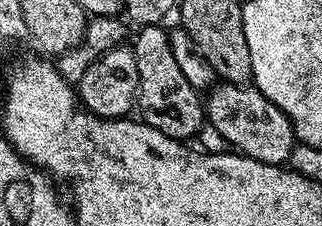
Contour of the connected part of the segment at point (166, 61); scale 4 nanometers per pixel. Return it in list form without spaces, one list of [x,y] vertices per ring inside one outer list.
[[[149,24],[140,27],[138,31],[139,37],[133,43],[139,71],[138,115],[144,124],[161,130],[161,134],[180,142],[190,141],[190,136],[197,135],[203,124],[205,128],[204,101],[189,78],[181,74],[181,66],[177,66],[177,58],[173,58],[168,29],[158,24]]]

